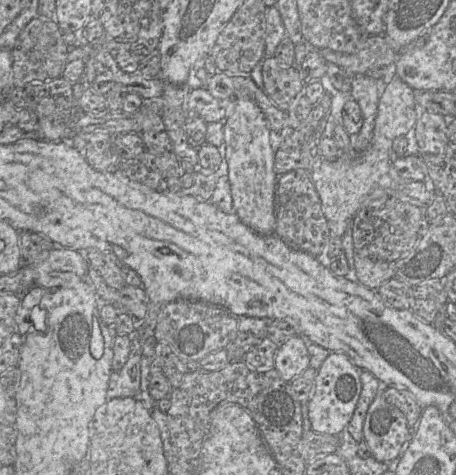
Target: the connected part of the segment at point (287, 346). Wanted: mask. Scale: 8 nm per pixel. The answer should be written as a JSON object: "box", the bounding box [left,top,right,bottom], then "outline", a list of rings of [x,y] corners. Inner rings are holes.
{"box":[274,336,310,383],"outline":[[[293,336],[279,346],[274,367],[284,381],[289,383],[310,367],[307,343],[303,336]]]}

